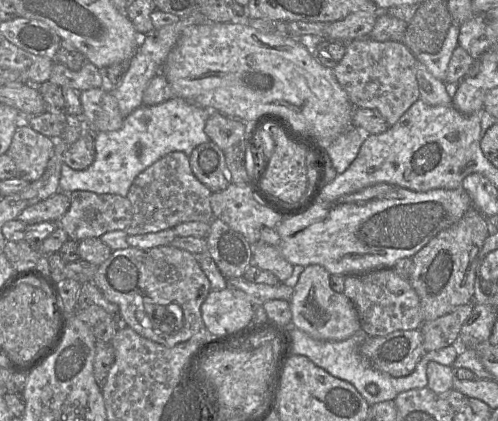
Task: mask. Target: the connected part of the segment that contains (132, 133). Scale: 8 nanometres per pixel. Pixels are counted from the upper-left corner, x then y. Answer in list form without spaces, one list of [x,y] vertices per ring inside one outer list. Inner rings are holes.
[[[177,96],[161,104],[140,106],[124,118],[124,123],[119,130],[94,134],[95,159],[87,169],[73,170],[66,164],[62,165],[59,192],[70,194],[74,191],[89,191],[96,194],[115,194],[127,198],[134,179],[157,160],[175,151],[184,152],[189,156],[195,147],[210,141],[204,130],[210,112],[210,110]]]

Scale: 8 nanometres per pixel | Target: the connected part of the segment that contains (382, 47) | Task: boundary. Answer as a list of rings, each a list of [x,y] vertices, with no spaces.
[[[361,38],[346,44],[345,55],[333,72],[355,108],[379,111],[391,127],[420,98],[416,60],[402,42],[377,42]]]

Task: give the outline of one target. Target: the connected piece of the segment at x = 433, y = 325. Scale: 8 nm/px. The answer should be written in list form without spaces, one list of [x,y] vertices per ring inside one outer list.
[[[474,302],[461,305],[434,320],[424,321],[420,327],[425,352],[438,350],[456,342],[463,324],[470,317]]]

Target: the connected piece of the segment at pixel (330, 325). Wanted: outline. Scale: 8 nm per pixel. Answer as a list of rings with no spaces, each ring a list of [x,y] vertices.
[[[312,264],[304,268],[289,301],[292,325],[317,340],[342,341],[361,330],[361,324],[352,301],[331,289],[330,278],[331,274],[321,265]]]

